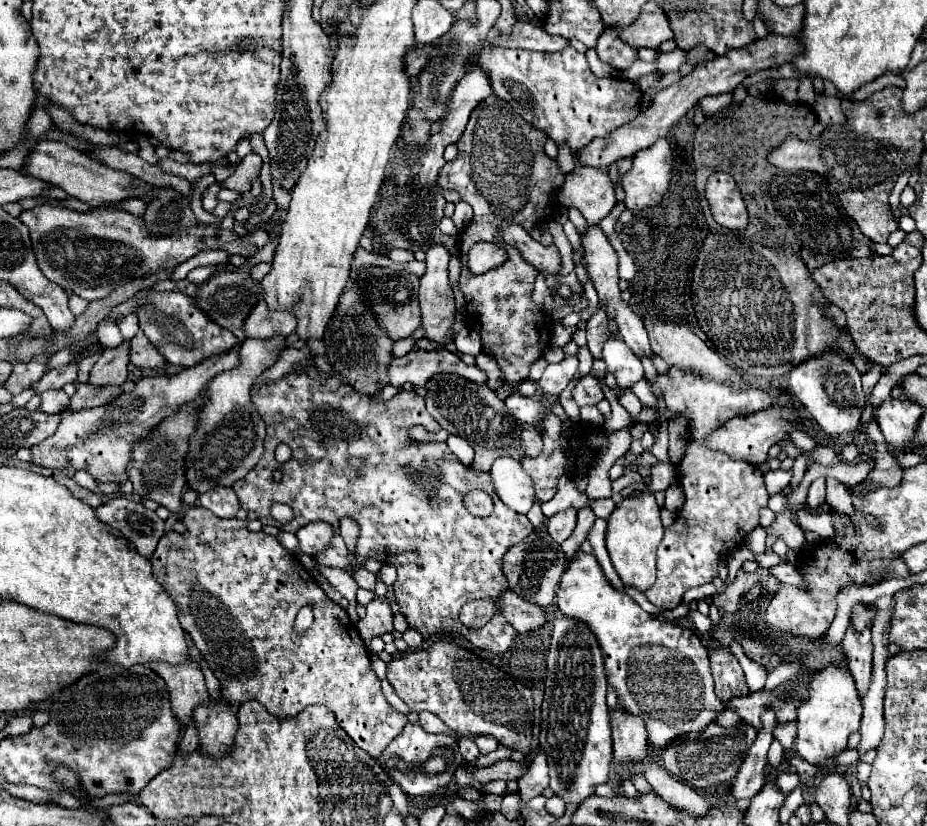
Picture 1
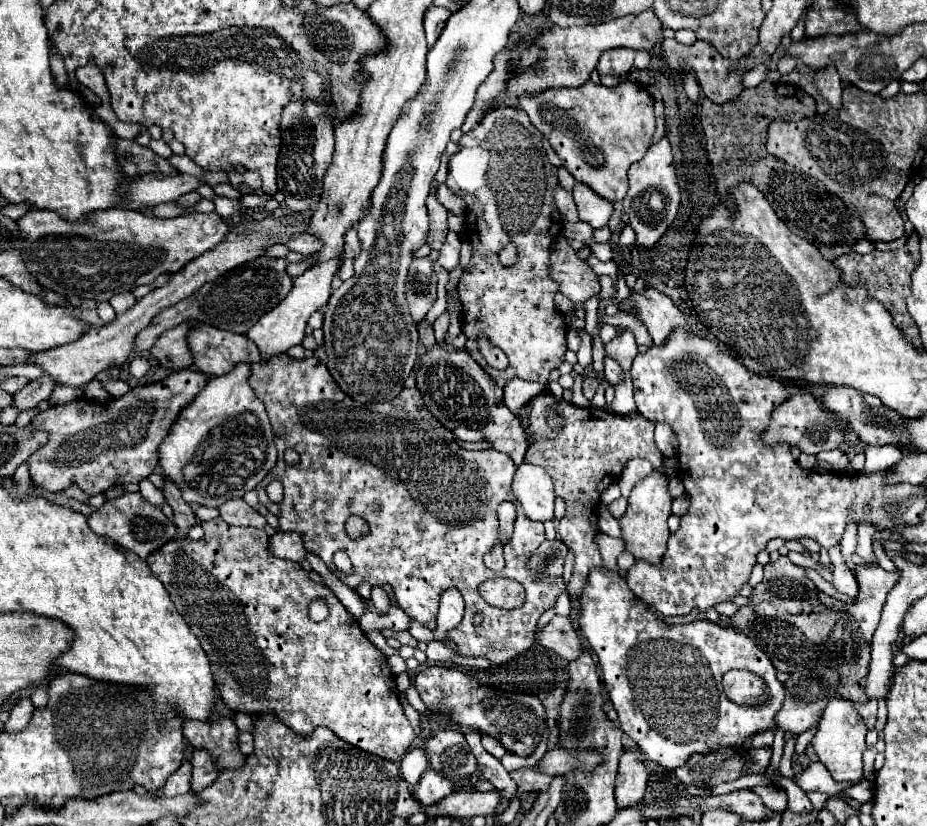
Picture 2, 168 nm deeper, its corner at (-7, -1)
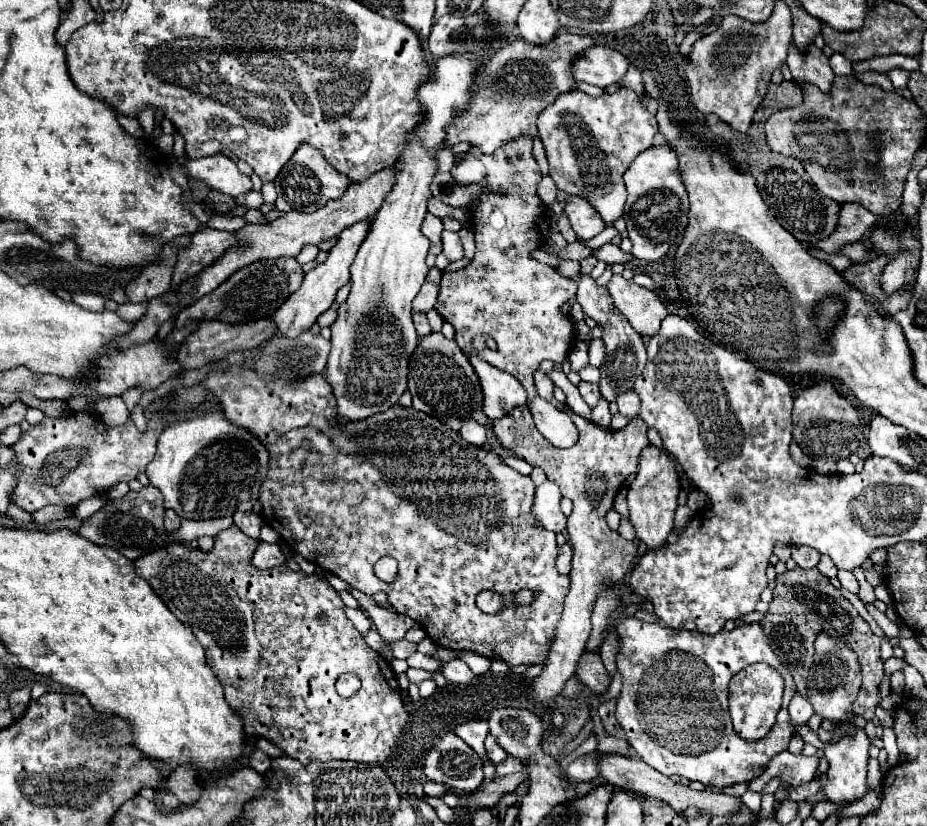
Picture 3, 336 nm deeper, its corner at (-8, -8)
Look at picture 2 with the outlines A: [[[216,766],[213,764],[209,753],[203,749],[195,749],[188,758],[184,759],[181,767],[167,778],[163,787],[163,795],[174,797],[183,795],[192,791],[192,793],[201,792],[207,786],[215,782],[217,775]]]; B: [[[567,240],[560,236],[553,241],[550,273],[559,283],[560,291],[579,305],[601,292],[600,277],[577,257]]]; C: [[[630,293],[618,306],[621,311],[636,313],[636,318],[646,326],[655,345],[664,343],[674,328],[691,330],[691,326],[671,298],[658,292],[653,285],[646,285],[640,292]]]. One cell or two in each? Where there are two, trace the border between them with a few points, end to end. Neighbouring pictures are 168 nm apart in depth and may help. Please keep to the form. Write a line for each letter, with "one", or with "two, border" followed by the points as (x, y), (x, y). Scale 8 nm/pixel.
A: two, border (188, 758), (187, 761), (191, 769), (189, 775), (190, 790)
B: one
C: one

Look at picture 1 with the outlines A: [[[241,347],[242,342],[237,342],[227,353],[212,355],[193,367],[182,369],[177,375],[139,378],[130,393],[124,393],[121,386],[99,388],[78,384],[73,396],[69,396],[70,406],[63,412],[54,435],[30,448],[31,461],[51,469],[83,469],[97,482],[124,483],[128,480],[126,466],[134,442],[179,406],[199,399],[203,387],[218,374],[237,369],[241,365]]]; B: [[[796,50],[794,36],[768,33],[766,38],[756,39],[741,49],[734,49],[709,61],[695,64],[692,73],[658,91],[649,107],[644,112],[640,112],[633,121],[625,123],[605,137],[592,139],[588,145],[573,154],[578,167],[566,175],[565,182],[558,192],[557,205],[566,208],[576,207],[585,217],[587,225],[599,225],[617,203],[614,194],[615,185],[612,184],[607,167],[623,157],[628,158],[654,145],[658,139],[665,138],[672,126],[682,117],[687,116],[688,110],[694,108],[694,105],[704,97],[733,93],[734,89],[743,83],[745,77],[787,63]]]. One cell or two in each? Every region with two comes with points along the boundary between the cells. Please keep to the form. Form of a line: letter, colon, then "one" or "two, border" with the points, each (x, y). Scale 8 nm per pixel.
A: two, border (122, 391), (108, 403), (100, 406), (81, 408), (75, 411), (67, 410)
B: two, border (578, 166), (586, 165), (588, 167), (606, 168)

